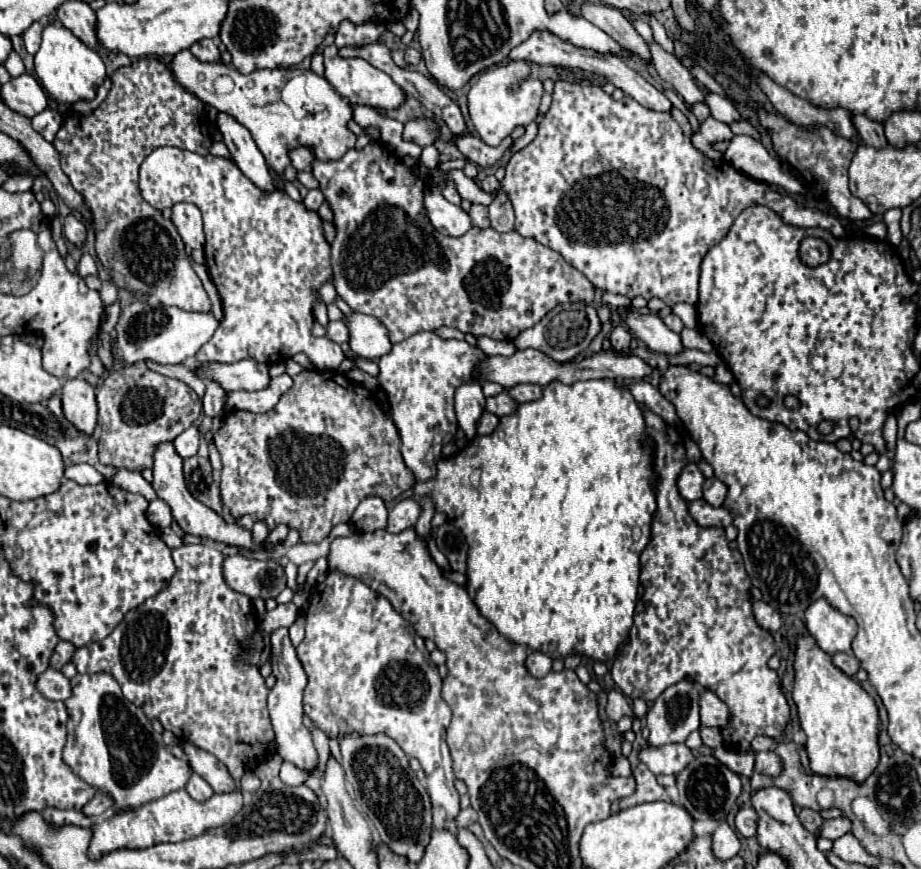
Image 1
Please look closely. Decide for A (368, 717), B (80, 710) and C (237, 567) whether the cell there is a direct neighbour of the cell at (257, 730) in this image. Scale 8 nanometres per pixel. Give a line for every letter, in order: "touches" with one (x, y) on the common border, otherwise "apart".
A: apart
B: touches (121, 690)
C: touches (228, 585)

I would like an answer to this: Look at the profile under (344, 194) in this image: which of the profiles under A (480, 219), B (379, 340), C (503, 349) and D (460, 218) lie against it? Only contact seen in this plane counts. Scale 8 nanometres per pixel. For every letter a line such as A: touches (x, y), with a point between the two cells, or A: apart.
A: touches (481, 228)
B: touches (379, 321)
C: touches (493, 338)
D: touches (431, 223)

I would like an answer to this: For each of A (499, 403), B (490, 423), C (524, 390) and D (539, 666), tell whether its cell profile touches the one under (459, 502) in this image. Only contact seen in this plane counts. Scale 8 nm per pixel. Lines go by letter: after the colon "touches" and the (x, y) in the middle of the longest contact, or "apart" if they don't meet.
A: touches (510, 413)
B: touches (492, 431)
C: touches (534, 399)
D: touches (542, 652)

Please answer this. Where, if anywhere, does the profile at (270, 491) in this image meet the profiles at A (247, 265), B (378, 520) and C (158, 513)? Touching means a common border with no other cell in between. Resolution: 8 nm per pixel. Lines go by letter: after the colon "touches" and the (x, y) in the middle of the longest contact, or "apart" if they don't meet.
A: touches (326, 369)
B: touches (364, 499)
C: apart

